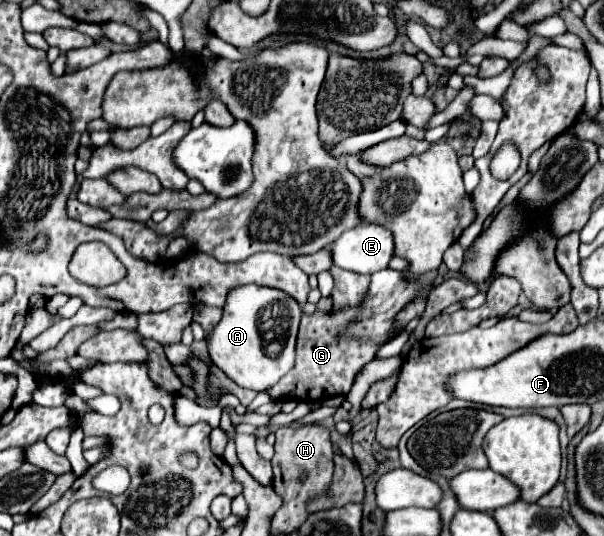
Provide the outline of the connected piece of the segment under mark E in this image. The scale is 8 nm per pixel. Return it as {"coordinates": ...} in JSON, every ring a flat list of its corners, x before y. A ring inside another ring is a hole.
{"coordinates":[[362,224,346,230,334,246,330,246,334,264,356,274,374,274,384,270,394,256,394,236,378,224]]}

